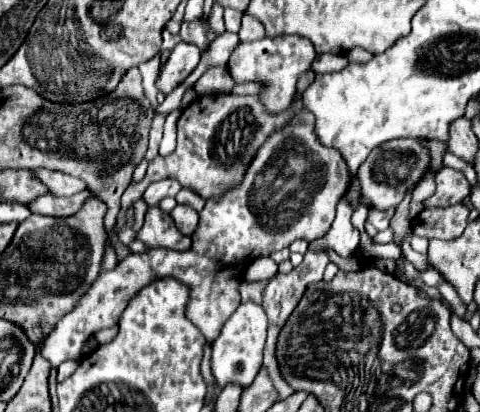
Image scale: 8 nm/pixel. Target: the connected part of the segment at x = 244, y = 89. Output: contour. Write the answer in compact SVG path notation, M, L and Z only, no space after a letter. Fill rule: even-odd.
M244 82L241 84L238 84L233 88L231 93L233 94L239 94L239 95L253 95L258 94L262 90L262 87L256 84L255 82Z

